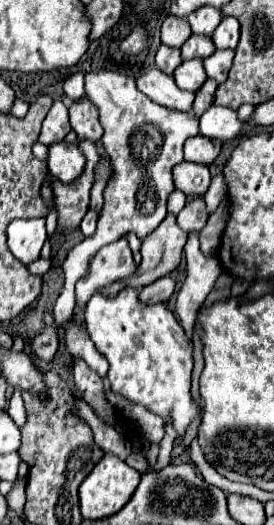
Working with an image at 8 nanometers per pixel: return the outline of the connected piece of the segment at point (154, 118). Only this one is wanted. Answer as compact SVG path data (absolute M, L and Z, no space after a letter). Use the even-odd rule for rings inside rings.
M97 70L85 74L85 96L95 104L95 108L99 110L99 120L101 126L105 130L101 142L105 152L109 154L111 162L113 162L113 170L115 176L111 180L111 184L105 188L105 206L103 206L103 214L99 216L97 222L97 232L91 238L85 238L81 244L77 244L69 256L65 258L65 262L61 264L63 272L65 272L65 288L55 304L55 320L69 320L73 316L73 308L75 308L75 282L87 272L89 266L89 256L93 256L93 252L97 252L101 246L115 242L117 238L135 232L139 238L147 236L149 232L153 232L163 218L167 216L167 198L173 192L173 176L171 170L175 164L183 162L183 144L187 138L197 136L199 134L199 118L193 118L189 112L177 112L177 110L167 110L161 108L159 104L153 104L153 100L149 100L143 92L137 90L135 86L135 78L130 75L119 73L114 70ZM145 180L151 180L151 206L137 206L137 192L141 188L141 184Z

